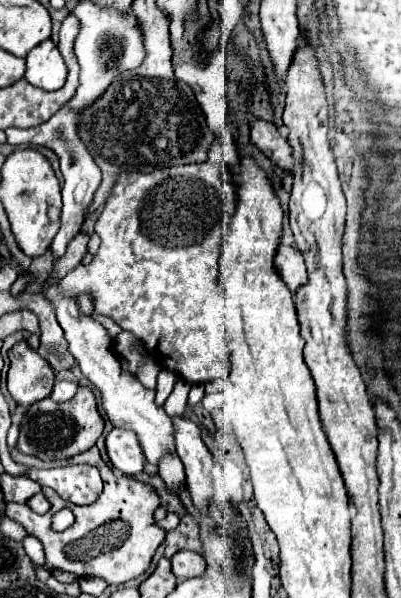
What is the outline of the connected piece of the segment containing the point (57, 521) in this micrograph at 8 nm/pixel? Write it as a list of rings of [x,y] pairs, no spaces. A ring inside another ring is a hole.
[[[69,508],[57,512],[52,519],[52,529],[57,532],[64,531],[74,523],[74,515]]]

